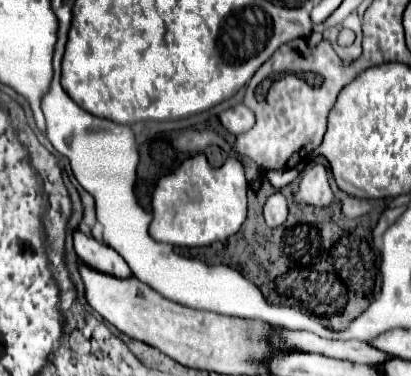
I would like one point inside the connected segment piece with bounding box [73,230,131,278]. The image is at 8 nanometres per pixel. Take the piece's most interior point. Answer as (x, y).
(96, 254)

